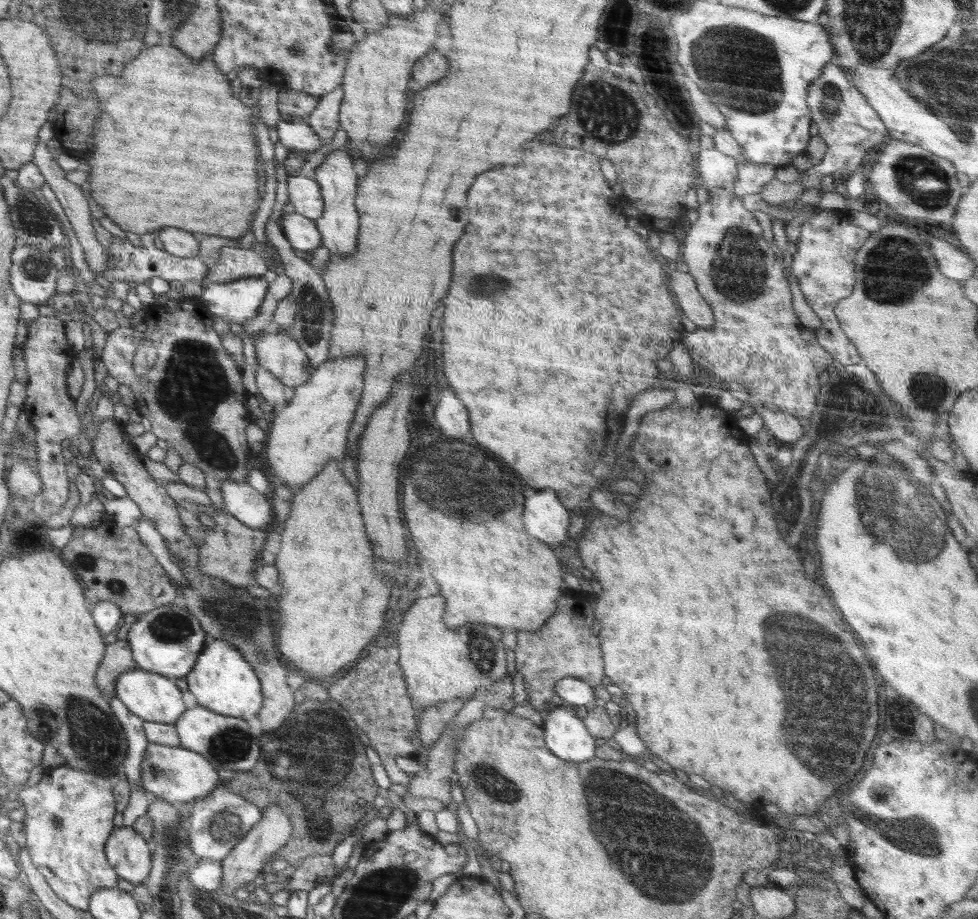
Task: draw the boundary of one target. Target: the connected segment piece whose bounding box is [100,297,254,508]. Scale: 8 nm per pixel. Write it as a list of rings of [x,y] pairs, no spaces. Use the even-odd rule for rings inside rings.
[[[183,297],[173,309],[167,310],[160,316],[146,316],[148,324],[144,336],[152,341],[157,349],[157,360],[146,375],[136,378],[130,368],[130,326],[118,328],[107,336],[106,345],[102,350],[100,359],[106,365],[108,374],[115,378],[120,385],[130,386],[136,396],[134,408],[138,414],[148,418],[151,422],[151,431],[165,440],[168,446],[173,446],[176,454],[182,457],[184,463],[190,463],[199,467],[204,473],[206,491],[212,507],[222,508],[224,498],[220,493],[220,486],[226,480],[247,482],[249,470],[248,462],[251,460],[252,451],[246,441],[246,426],[248,426],[251,414],[244,407],[244,402],[249,396],[242,385],[241,366],[234,361],[234,356],[221,343],[220,336],[213,329],[214,315],[200,303],[199,298]]]

